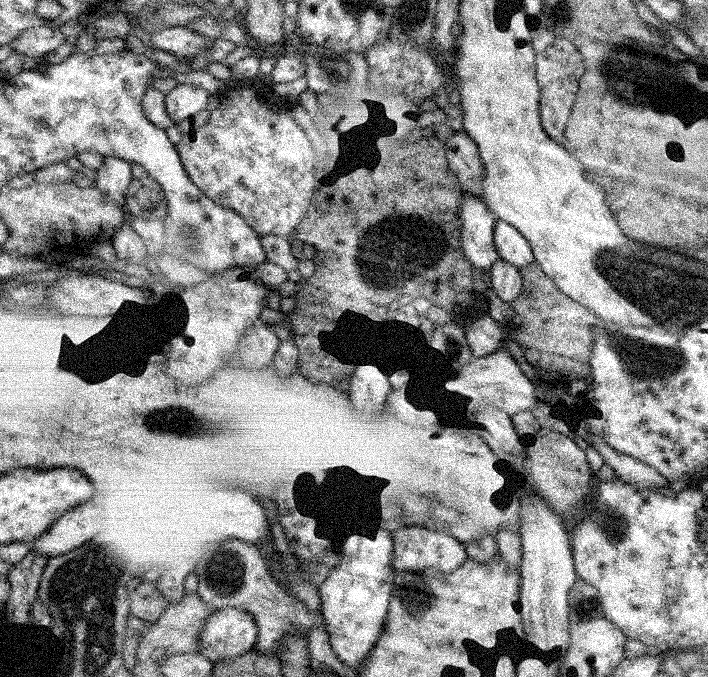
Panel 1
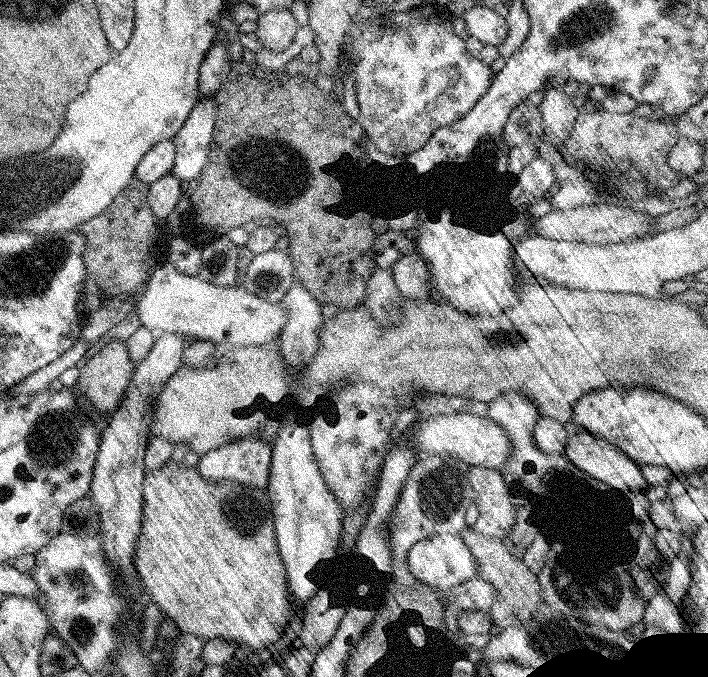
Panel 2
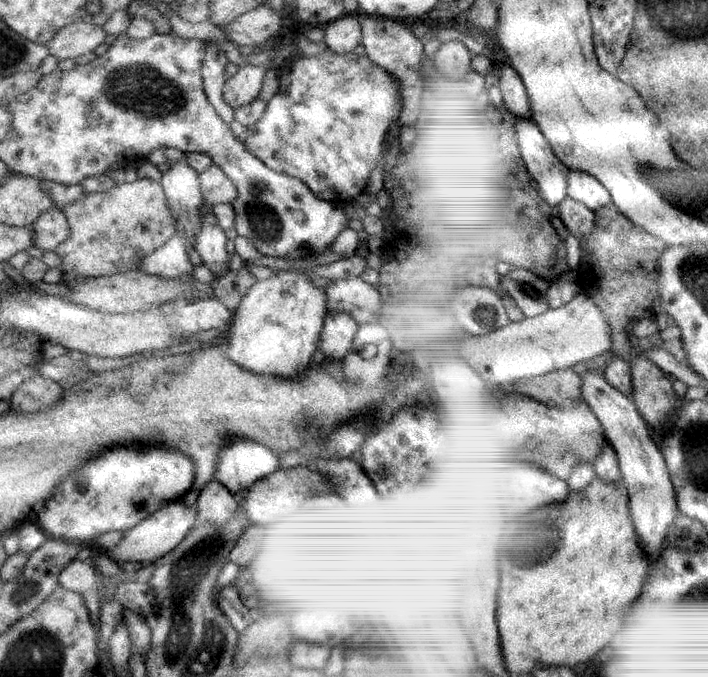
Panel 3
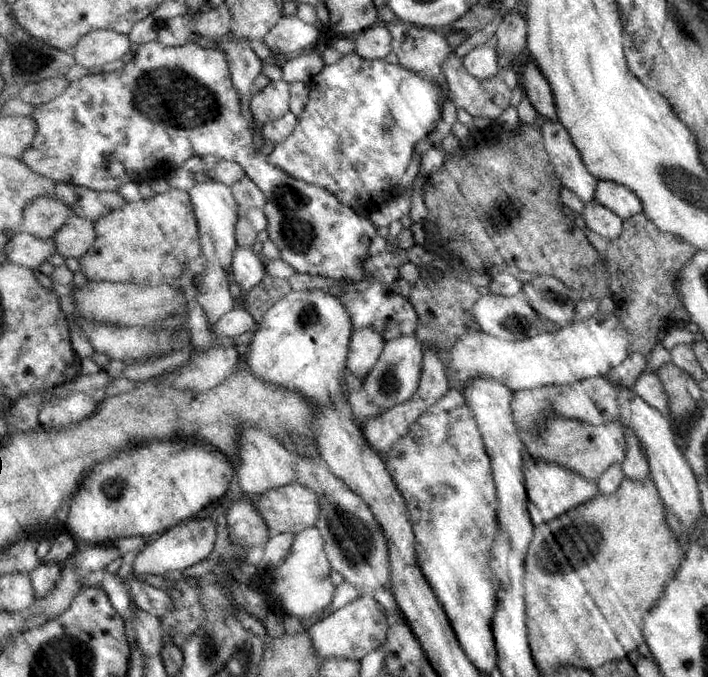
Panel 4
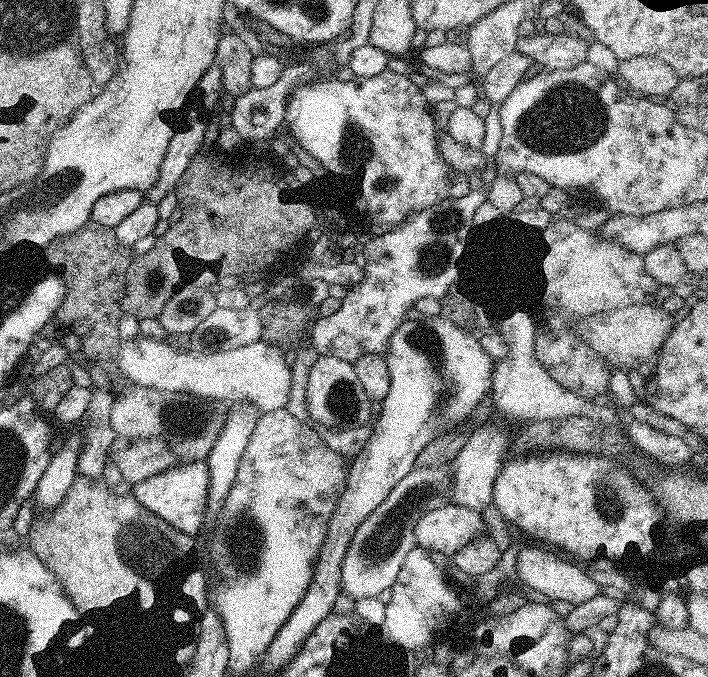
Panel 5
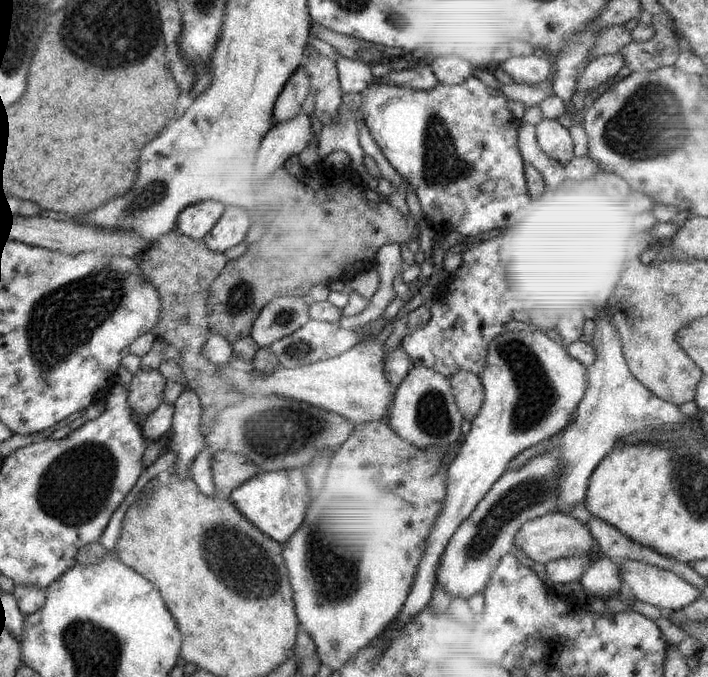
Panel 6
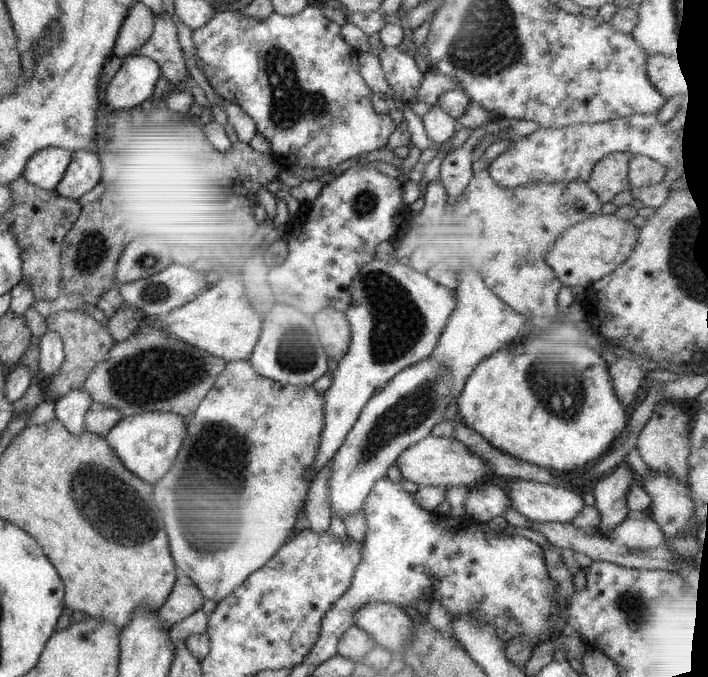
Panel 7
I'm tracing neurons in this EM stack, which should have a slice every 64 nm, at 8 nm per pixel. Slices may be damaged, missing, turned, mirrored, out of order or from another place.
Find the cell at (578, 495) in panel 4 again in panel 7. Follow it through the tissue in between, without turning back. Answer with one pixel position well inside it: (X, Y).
(147, 443)

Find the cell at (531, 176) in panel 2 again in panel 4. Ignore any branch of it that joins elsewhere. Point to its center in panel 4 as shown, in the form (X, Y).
(249, 271)

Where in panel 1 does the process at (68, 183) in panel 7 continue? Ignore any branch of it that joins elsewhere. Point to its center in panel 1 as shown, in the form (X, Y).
(506, 280)

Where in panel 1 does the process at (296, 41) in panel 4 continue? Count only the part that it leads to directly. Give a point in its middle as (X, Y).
(180, 41)

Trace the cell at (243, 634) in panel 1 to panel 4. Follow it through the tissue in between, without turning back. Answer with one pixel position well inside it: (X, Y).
(352, 633)

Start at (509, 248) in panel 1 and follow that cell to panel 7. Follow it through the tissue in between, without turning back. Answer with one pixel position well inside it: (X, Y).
(44, 170)

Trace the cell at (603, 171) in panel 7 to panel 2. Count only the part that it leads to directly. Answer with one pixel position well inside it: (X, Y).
(684, 157)

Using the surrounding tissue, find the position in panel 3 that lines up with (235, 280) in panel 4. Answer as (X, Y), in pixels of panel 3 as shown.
(205, 271)

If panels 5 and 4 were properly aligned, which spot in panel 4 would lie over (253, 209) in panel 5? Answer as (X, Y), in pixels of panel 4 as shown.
(483, 194)

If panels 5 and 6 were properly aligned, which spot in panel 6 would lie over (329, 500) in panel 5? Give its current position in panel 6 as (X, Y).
(420, 510)

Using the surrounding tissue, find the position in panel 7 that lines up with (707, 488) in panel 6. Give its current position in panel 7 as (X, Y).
(576, 400)

